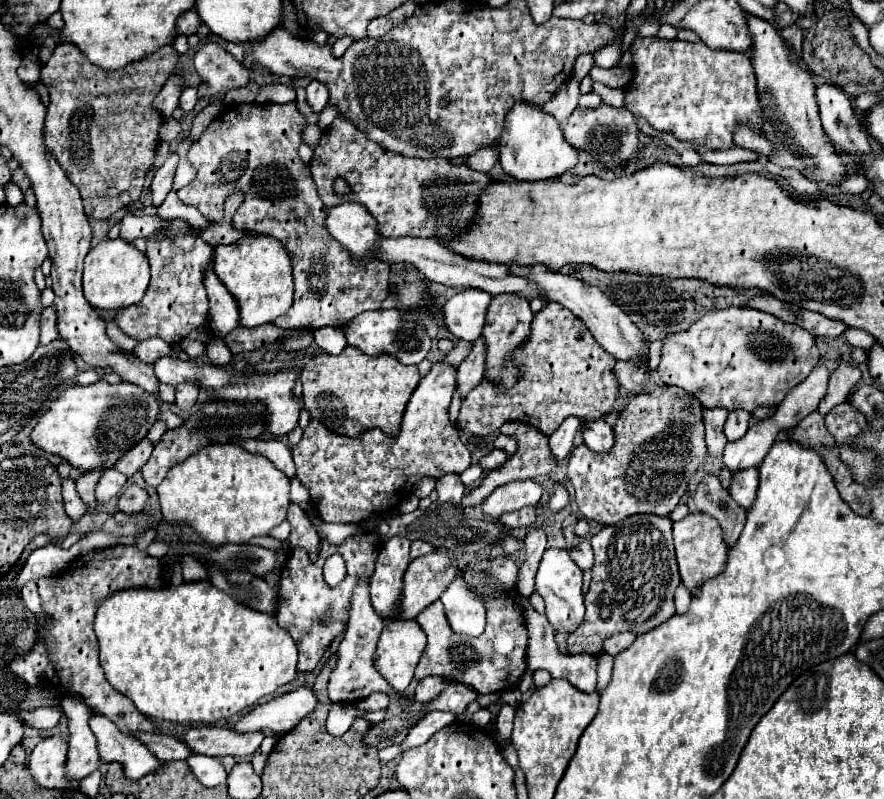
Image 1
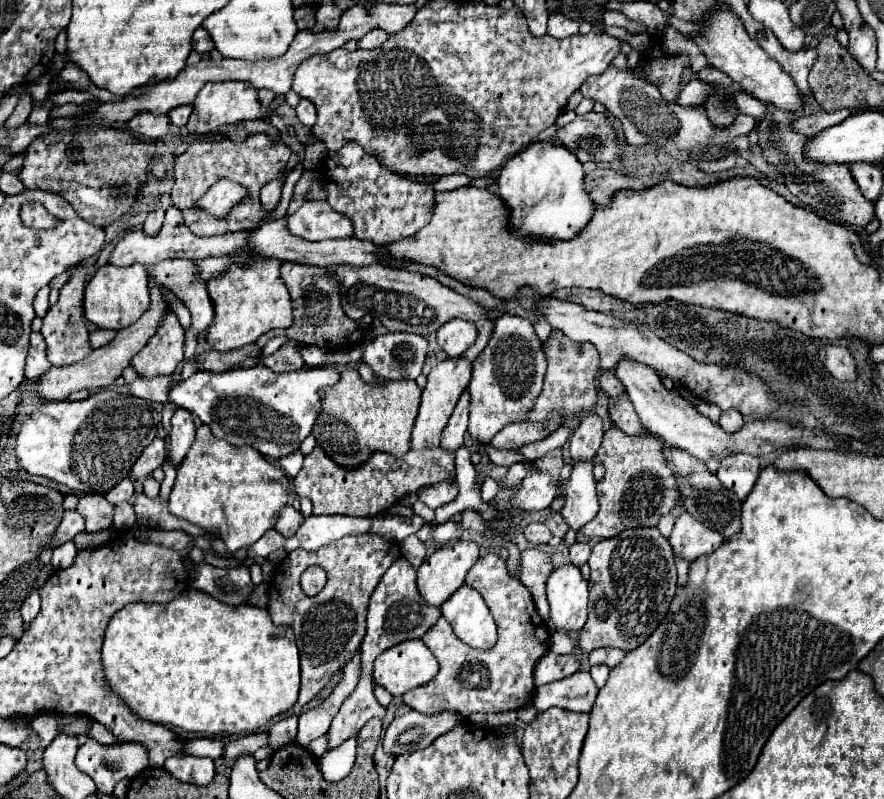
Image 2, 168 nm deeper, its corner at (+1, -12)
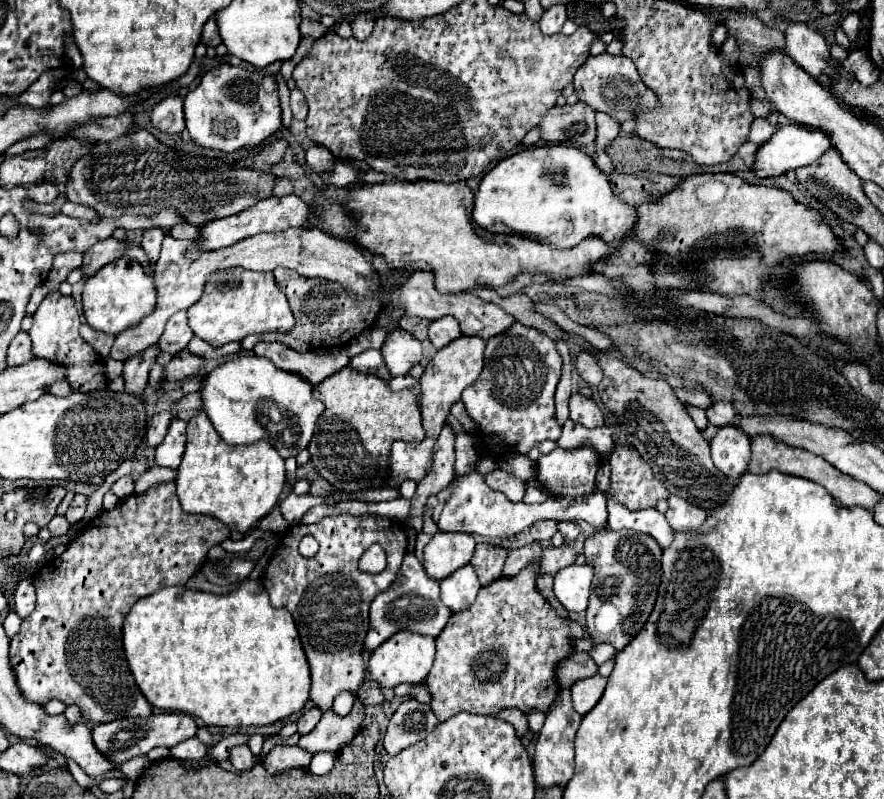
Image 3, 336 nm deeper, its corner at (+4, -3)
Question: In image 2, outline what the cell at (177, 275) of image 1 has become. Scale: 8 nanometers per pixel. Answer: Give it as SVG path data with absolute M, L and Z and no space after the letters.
M172 309L162 315L162 321L150 337L150 343L136 353L134 361L130 363L140 377L158 377L158 375L172 375L182 361L184 351L184 329Z

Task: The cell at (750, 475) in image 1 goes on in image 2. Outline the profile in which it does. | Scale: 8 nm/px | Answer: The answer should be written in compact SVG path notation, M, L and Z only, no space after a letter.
M744 453L722 459L718 473L716 473L720 483L726 489L734 491L740 501L744 501L750 495L750 491L754 489L754 485L758 481L758 475L760 475L758 457L744 455Z

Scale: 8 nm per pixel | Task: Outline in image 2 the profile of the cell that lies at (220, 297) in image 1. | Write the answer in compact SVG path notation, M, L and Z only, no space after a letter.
M170 259L162 261L158 265L148 267L148 275L152 275L158 283L166 285L176 293L176 297L190 309L192 313L192 331L186 331L186 347L184 347L184 361L192 360L196 355L198 333L206 333L214 321L214 303L210 301L210 295L206 291L206 281L198 277L198 265L196 261L186 261L186 259Z

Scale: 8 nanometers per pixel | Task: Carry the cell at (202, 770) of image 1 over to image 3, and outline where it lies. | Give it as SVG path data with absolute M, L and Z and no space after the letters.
M197 738L183 740L183 742L179 742L179 744L175 744L171 748L171 756L177 758L177 760L183 760L183 758L187 758L187 760L201 760L205 756L205 752L207 752L205 744L201 744Z

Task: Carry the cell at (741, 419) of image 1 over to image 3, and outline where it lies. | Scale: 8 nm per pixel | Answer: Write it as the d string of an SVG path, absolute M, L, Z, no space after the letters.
M727 400L715 402L715 404L707 410L707 418L709 418L709 422L711 422L713 426L717 426L717 428L721 428L721 426L733 422L733 418L735 418L733 404L727 402Z

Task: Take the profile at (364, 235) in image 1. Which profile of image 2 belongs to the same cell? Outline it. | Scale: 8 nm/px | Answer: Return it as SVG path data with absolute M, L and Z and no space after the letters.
M306 201L294 215L288 215L288 229L306 239L342 239L354 235L350 217L328 207L326 201Z

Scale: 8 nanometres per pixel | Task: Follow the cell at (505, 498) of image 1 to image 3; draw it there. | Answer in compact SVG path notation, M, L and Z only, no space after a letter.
M583 444L571 450L555 446L549 454L537 460L537 480L551 492L553 496L585 496L595 490L595 472L599 470L599 454L591 444Z

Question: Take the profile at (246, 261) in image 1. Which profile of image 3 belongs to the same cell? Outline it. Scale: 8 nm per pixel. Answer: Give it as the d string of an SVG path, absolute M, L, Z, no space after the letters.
M239 272L239 284L219 286L205 284L203 298L199 298L189 312L189 328L195 336L203 338L211 346L223 346L229 342L241 342L253 332L291 332L295 319L289 302L281 288L273 280L273 272Z

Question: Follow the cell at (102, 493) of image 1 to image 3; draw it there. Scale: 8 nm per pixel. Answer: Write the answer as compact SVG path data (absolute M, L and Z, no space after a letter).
M123 476L119 478L113 486L111 486L111 492L119 498L127 498L133 494L133 478L131 476Z

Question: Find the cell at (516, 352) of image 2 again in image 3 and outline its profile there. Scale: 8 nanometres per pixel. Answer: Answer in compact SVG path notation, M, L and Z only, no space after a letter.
M515 322L505 334L499 334L487 342L485 368L479 380L473 386L469 386L461 396L469 418L477 424L483 436L497 436L493 442L503 444L503 454L527 454L535 444L543 440L557 440L561 434L561 424L555 418L553 394L561 378L561 366L561 354L547 334L539 332L537 328L529 328L521 322Z

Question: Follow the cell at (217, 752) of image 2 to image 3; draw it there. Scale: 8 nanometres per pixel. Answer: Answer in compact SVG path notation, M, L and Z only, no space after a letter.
M161 712L161 714L151 714L149 718L123 718L123 720L113 720L107 724L97 724L93 726L93 740L95 740L95 746L105 756L121 764L129 758L147 754L149 750L157 746L171 748L179 744L181 740L193 738L195 732L197 732L197 724L191 716L183 716L179 712Z

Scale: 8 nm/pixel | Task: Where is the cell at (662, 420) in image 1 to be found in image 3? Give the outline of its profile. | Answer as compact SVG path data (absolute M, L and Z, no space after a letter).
M617 444L611 458L611 494L629 510L653 508L657 500L667 498L669 492L655 480L651 466L637 450Z

